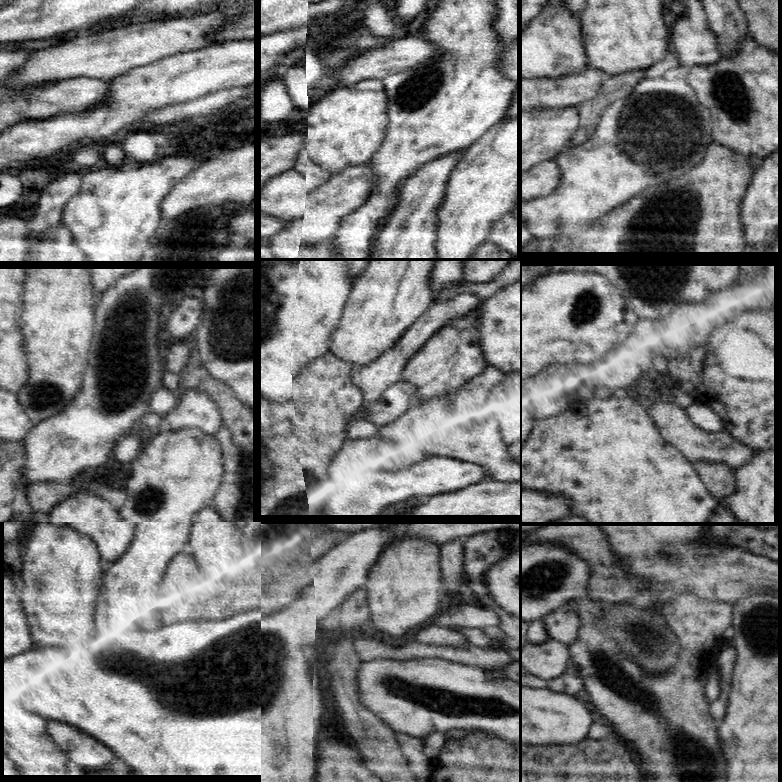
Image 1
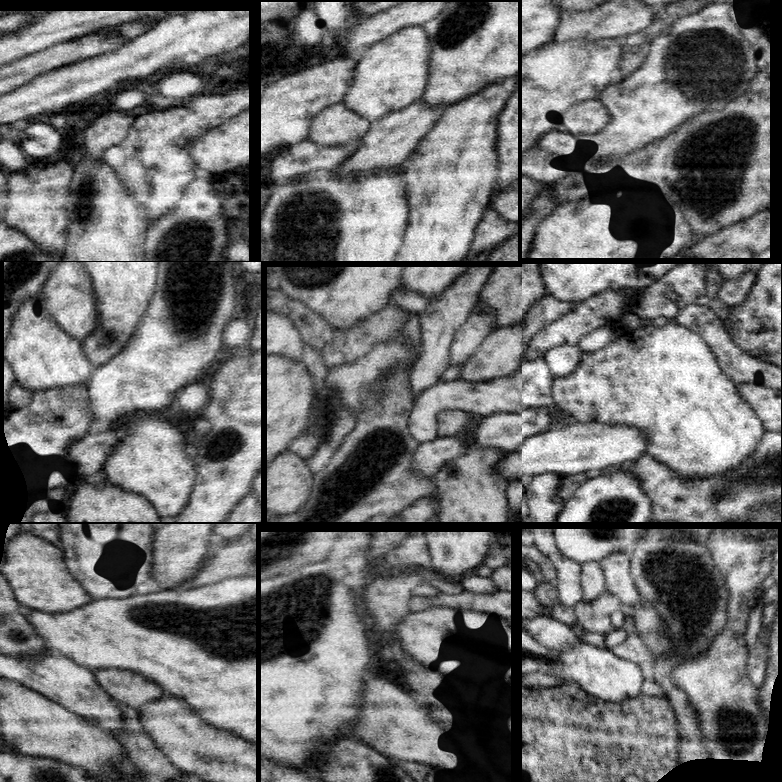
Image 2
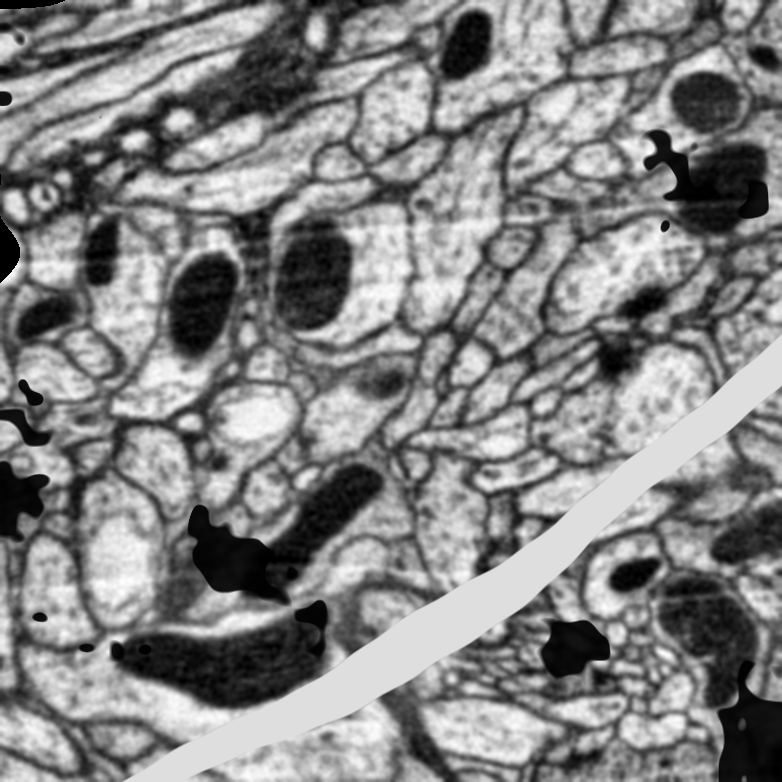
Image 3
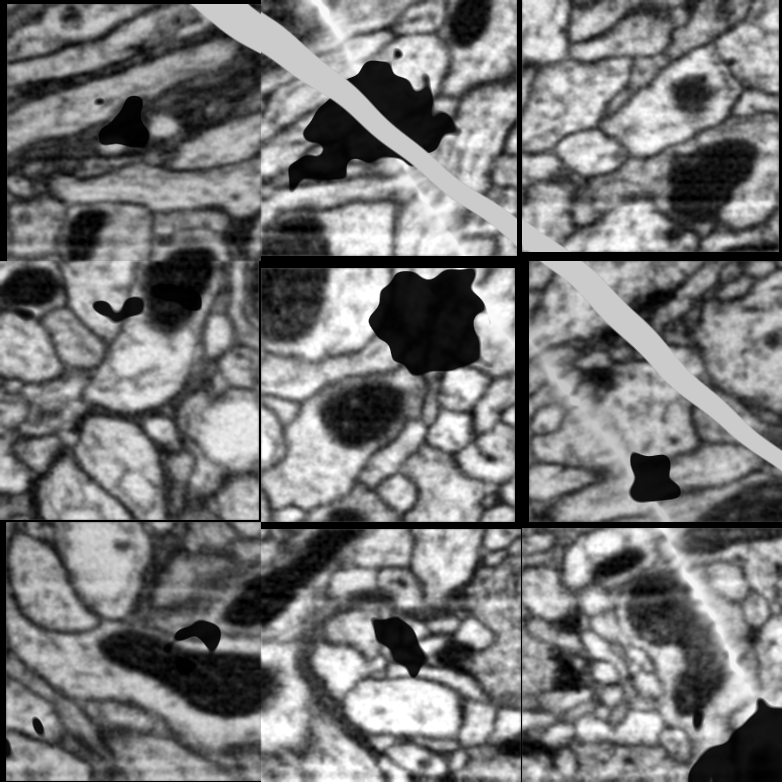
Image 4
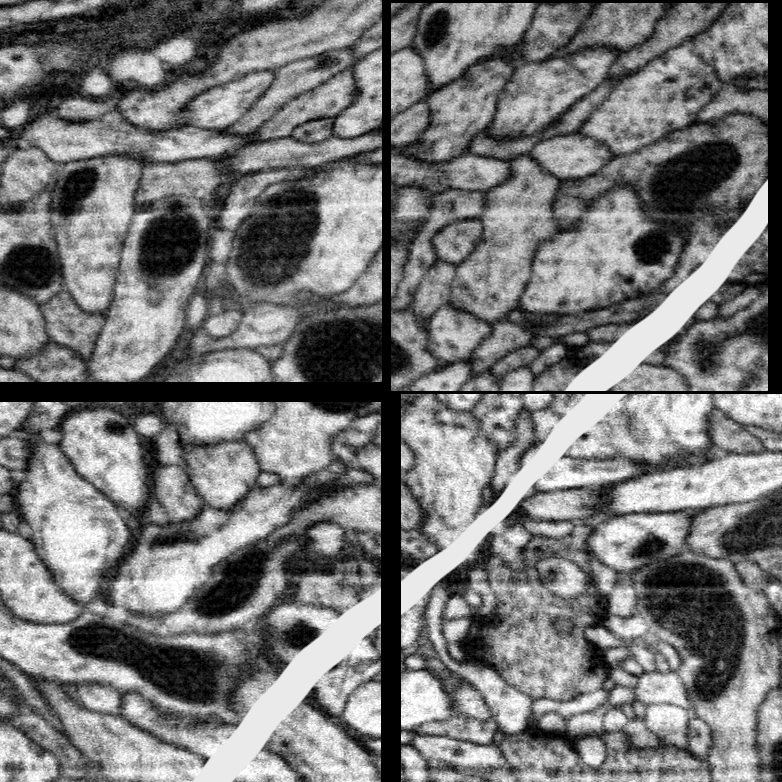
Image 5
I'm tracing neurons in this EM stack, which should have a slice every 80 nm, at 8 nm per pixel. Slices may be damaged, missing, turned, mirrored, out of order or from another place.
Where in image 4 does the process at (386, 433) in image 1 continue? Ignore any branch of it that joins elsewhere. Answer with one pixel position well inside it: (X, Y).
(501, 394)

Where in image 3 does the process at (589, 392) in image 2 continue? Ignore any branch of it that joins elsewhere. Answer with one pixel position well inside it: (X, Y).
(656, 399)

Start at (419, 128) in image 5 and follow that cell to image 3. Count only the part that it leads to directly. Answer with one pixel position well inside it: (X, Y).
(418, 159)

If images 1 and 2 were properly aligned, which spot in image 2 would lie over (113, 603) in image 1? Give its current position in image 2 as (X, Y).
(163, 560)

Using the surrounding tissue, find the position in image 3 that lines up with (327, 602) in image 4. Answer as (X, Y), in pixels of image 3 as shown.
(342, 566)

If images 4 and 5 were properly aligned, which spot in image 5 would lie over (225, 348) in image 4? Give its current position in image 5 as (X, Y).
(205, 318)

